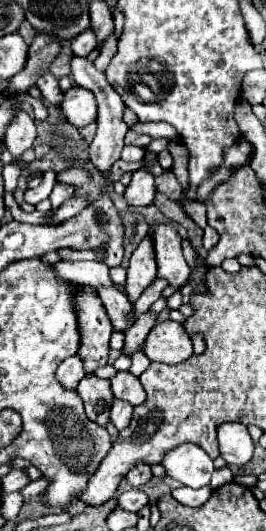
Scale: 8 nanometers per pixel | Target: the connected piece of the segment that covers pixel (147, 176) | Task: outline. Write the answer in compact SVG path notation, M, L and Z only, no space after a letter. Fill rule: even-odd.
M137 169L125 191L125 201L135 207L153 205L155 191L155 177L149 173L149 169Z

